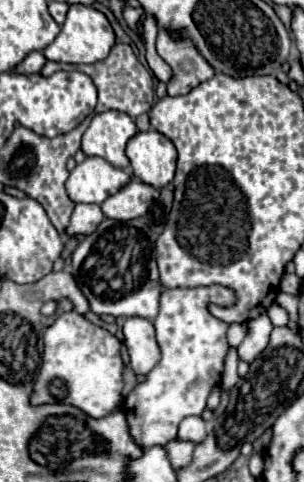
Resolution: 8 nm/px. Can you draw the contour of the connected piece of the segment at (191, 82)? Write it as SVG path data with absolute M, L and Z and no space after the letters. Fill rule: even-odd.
M159 30L157 52L173 68L173 78L167 84L169 96L189 94L215 74L213 66L195 50L187 34L173 36L169 30Z

